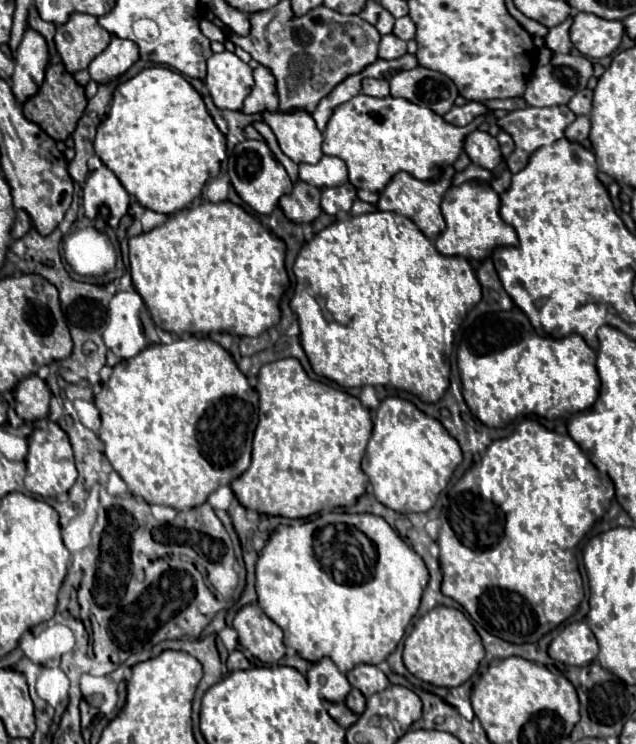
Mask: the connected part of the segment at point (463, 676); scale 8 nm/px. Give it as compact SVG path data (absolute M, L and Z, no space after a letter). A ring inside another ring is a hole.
M437 606L425 616L421 616L413 626L413 632L405 638L403 646L405 668L415 678L441 688L455 688L467 682L477 670L483 656L485 650L481 638L471 626L471 622L465 618L465 614L461 610L445 606Z

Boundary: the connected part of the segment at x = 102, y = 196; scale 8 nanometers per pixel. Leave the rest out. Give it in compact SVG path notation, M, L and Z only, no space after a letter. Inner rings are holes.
M101 166L87 176L83 186L83 210L91 220L101 216L111 228L117 228L119 220L127 214L129 194L107 166Z

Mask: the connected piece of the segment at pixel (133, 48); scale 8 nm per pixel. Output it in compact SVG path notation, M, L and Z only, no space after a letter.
M113 36L111 44L89 64L91 80L97 84L109 84L125 74L133 62L139 60L139 48L131 40L121 40Z

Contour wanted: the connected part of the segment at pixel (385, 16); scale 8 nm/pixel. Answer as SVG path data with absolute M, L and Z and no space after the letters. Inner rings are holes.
M383 10L383 12L379 14L379 22L375 24L375 28L379 30L379 34L391 34L393 24L395 24L395 18L393 18L387 10Z

